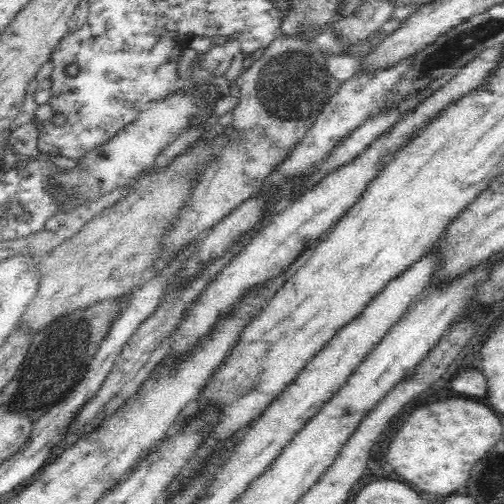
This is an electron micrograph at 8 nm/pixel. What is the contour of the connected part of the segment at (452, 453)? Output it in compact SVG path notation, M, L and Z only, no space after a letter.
M450 398L446 402L432 402L416 408L386 448L386 460L400 480L426 493L446 497L461 491L456 488L466 484L470 468L488 454L500 436L500 420L488 406L464 398Z

